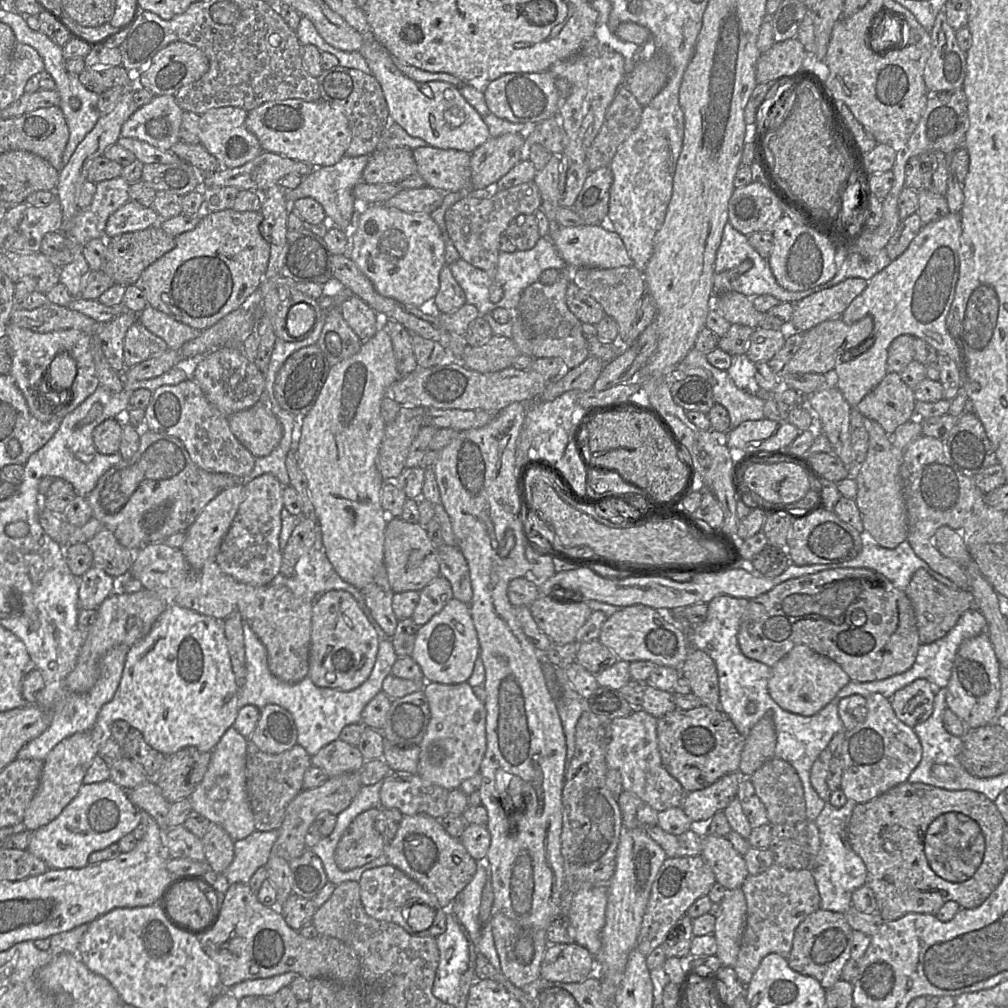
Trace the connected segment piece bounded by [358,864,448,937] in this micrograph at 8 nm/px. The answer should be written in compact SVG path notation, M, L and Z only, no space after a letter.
M391 864L364 871L358 881L360 898L365 912L372 918L393 922L403 928L403 913L414 904L426 904L434 911L434 919L428 928L428 936L437 937L446 929L448 910L441 907L437 898L419 883Z

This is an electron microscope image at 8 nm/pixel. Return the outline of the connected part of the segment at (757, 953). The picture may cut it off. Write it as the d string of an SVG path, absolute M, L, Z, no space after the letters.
M774 863L759 875L749 874L740 888L745 894L747 910L733 969L740 982L747 986L764 957L778 954L787 958L798 925L820 909L820 895L811 869L787 869Z

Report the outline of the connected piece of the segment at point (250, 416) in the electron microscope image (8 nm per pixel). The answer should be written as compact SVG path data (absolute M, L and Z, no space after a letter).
M263 403L232 414L228 421L231 432L255 458L269 455L282 439L280 422Z

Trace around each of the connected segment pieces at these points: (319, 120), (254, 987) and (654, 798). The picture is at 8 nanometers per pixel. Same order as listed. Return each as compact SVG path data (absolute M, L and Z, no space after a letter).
M322 99L265 102L248 112L245 125L257 137L263 151L277 153L313 167L326 167L339 162L346 155L351 141L348 119L341 107Z
M285 972L272 977L246 980L226 988L225 992L232 994L238 1000L246 996L270 997L282 987L289 986L291 981L297 976L296 972Z
M641 708L627 717L611 720L611 739L607 747L608 769L616 769L622 776L622 788L636 794L656 811L681 806L687 794L661 761L657 738L657 720Z

